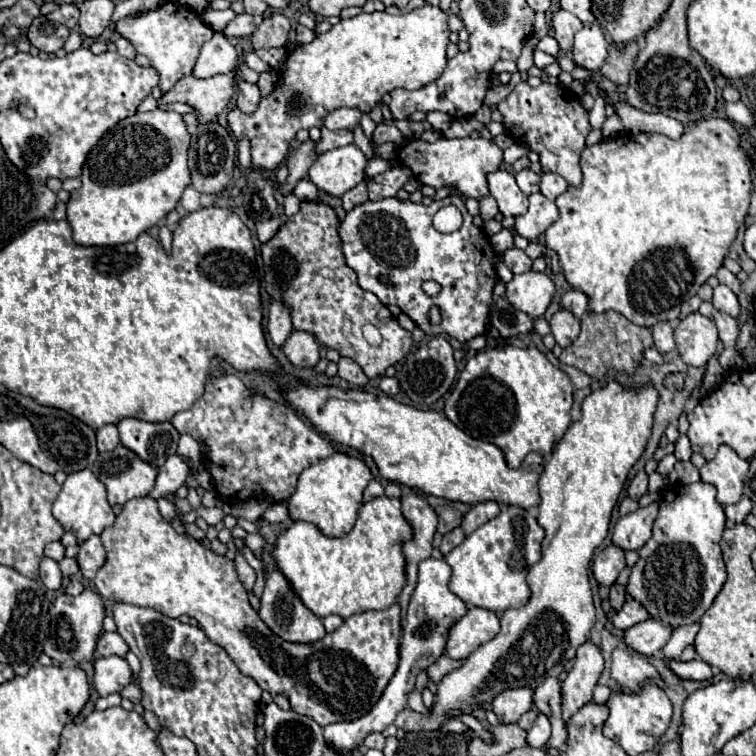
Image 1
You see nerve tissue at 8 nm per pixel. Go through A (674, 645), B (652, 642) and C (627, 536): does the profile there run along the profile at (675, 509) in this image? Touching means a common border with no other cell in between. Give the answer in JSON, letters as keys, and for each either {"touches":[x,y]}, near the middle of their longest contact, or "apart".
{"A":{"touches":[685,624]},"B":{"touches":[662,621]},"C":{"touches":[653,526]}}

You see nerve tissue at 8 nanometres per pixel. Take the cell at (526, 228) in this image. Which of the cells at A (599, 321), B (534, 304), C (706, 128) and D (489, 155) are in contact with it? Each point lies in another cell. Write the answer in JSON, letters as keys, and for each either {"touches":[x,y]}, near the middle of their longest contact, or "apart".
{"A":"apart","B":"apart","C":{"touches":[554,220]},"D":"apart"}

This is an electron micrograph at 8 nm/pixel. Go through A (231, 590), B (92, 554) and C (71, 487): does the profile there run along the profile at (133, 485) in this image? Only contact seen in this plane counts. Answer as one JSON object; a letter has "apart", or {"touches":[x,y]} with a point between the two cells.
{"A":{"touches":[134,497]},"B":"apart","C":{"touches":[103,484]}}

